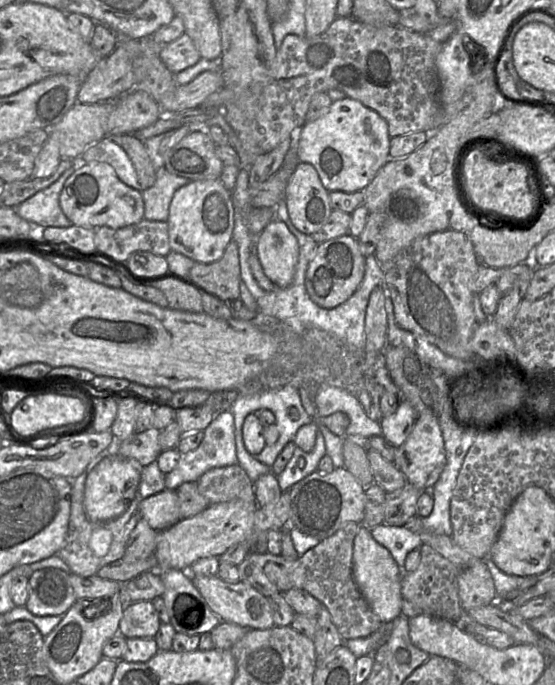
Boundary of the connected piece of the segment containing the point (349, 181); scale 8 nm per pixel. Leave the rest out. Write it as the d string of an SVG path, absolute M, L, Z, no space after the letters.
M350 97L333 101L318 119L306 122L297 132L299 161L314 166L328 191L363 191L391 159L387 121L375 110Z

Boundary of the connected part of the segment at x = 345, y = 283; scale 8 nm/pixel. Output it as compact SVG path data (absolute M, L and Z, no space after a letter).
M350 234L339 236L328 241L318 243L316 254L310 261L306 276L305 286L313 302L322 308L335 308L348 300L361 284L365 274L366 257L360 250L359 241Z

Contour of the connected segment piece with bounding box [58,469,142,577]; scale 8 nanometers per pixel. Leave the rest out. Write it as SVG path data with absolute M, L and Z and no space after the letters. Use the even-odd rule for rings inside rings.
M85 469L78 477L72 480L71 511L68 526L68 534L64 547L58 555L64 560L71 574L81 577L97 575L104 566L121 559L125 554L128 539L141 519L139 504L142 497L137 495L128 509L119 517L103 522L92 522L87 517L84 509L84 490L87 479Z

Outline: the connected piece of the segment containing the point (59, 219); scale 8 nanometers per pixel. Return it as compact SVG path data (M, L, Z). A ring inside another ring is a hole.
M80 157L71 160L73 165L65 170L53 184L38 191L18 206L11 208L15 208L16 213L28 222L43 227L68 227L72 225L59 204L60 192L65 181L81 164Z

